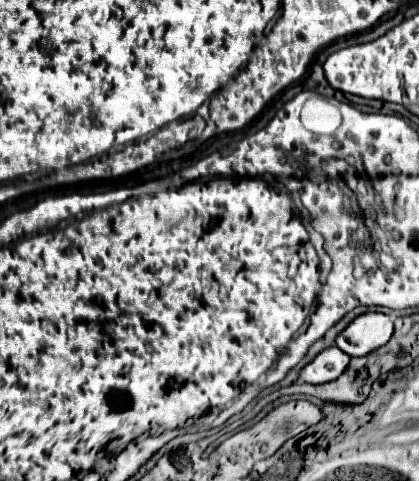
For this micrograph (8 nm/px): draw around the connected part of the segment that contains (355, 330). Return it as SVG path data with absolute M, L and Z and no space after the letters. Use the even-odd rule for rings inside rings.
M377 312L357 316L337 338L335 346L349 356L367 356L387 344L393 334L393 318Z

